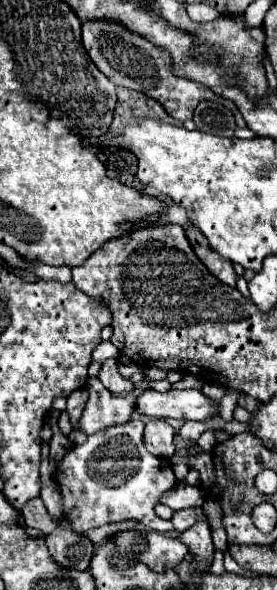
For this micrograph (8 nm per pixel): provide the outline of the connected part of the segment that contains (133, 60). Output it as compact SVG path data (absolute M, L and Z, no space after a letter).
M100 20L100 22L84 22L82 24L82 40L84 40L84 48L88 52L88 56L92 58L92 62L98 66L98 70L112 80L116 86L126 86L132 90L140 90L142 94L146 94L148 98L154 98L156 102L160 102L172 118L184 122L190 120L198 102L200 100L214 100L220 104L226 104L226 108L234 114L236 124L242 128L246 126L240 110L236 108L234 102L224 100L220 96L216 96L210 88L186 80L186 78L176 78L172 74L172 60L166 56L164 50L152 46L148 40L144 40L138 34L130 34L122 24L110 22L110 20Z

